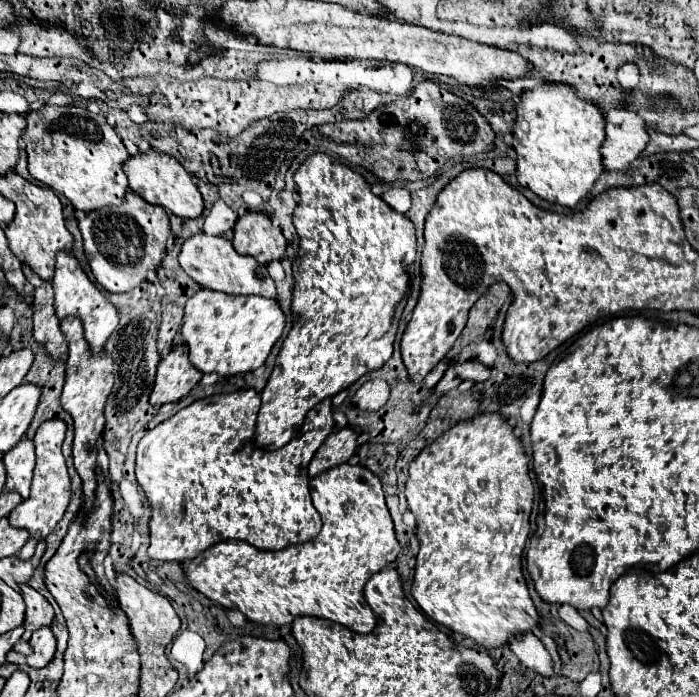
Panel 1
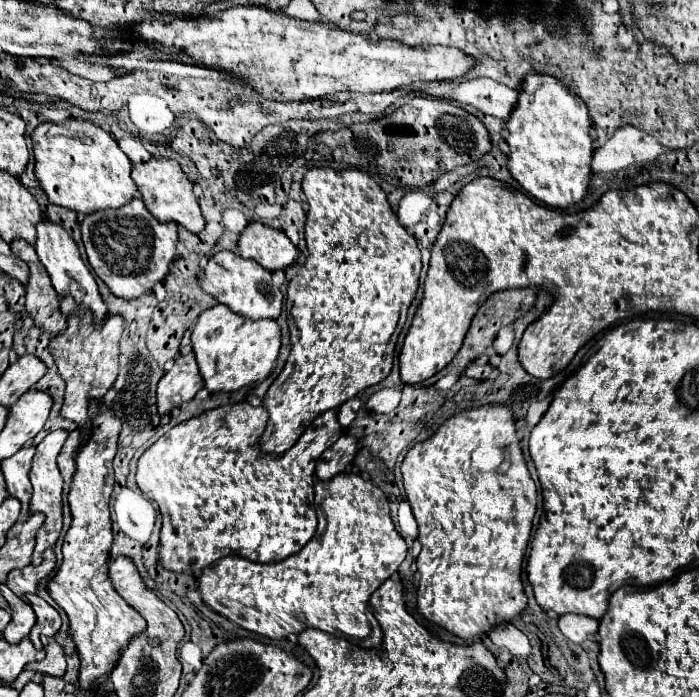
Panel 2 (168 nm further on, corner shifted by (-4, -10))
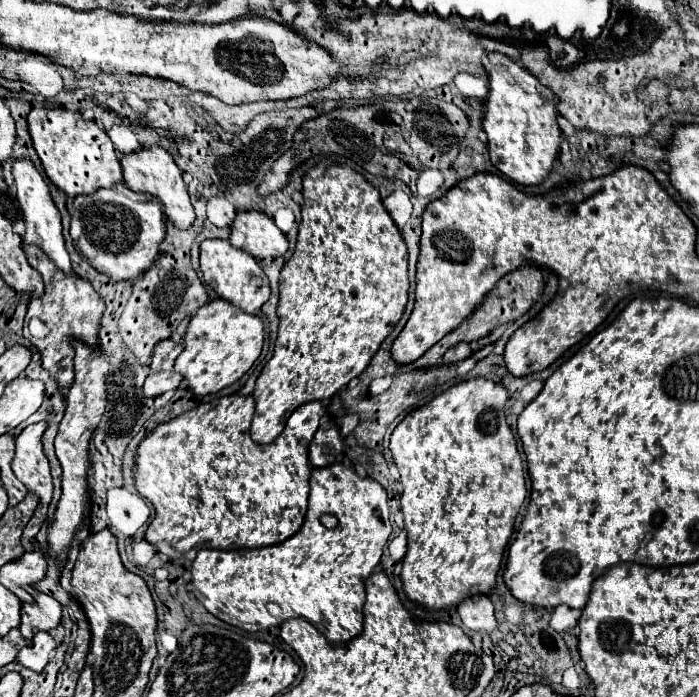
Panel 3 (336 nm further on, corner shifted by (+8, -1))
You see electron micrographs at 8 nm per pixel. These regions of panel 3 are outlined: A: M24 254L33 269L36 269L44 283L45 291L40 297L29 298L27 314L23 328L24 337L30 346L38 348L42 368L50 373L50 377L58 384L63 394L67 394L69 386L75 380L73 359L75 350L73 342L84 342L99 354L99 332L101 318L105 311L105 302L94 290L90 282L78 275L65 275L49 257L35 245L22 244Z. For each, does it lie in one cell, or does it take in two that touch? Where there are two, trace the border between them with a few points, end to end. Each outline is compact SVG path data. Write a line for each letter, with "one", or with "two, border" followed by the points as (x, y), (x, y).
A: one

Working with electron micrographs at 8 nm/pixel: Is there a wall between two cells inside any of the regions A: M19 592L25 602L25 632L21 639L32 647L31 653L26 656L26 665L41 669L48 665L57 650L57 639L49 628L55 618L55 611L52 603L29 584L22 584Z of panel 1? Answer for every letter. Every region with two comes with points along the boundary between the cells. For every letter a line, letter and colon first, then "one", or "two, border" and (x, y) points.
A: two, border (48, 627), (42, 626), (35, 630), (29, 637), (29, 641)

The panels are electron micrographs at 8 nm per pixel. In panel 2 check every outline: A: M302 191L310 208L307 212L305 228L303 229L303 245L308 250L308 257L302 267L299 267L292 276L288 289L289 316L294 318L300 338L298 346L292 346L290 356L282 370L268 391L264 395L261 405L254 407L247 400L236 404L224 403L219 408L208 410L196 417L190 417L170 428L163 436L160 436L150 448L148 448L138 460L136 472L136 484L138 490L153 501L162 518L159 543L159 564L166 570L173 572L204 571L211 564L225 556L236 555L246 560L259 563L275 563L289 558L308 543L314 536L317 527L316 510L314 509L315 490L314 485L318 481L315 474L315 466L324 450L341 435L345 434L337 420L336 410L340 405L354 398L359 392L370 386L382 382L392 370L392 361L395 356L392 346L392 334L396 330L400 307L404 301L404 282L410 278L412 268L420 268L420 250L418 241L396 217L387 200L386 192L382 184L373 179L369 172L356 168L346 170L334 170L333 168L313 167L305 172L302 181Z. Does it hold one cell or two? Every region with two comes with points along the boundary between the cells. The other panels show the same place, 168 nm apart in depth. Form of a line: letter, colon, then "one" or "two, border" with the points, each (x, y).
A: two, border (261, 405), (268, 418), (258, 444), (272, 454), (288, 449), (320, 413), (334, 409)

